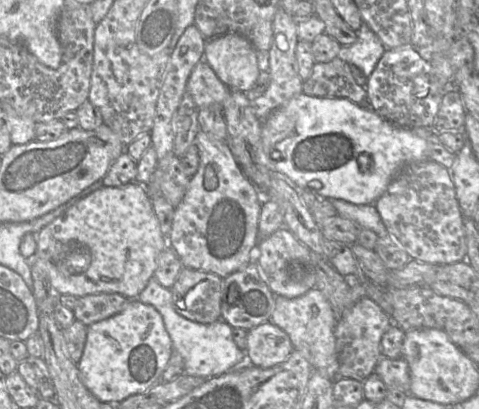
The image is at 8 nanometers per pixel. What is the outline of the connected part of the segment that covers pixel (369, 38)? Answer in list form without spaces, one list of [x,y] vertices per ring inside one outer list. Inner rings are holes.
[[[365,22],[355,32],[356,41],[341,46],[338,57],[349,65],[357,66],[364,76],[369,78],[386,51],[386,47]]]

